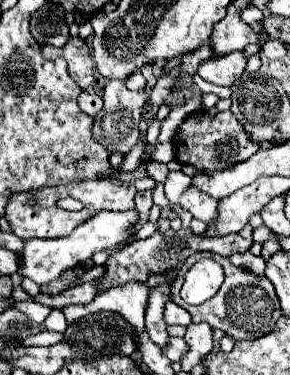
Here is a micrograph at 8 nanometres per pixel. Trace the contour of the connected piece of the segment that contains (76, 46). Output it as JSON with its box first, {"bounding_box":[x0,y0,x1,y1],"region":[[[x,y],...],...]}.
{"bounding_box":[41,37,95,89],"region":[[[71,37],[63,47],[51,47],[51,45],[43,45],[41,47],[43,57],[53,61],[57,57],[63,57],[67,61],[69,67],[69,75],[71,79],[81,87],[81,89],[89,89],[95,81],[93,77],[93,59],[91,59],[91,49],[87,47],[87,43],[81,37]]]}

